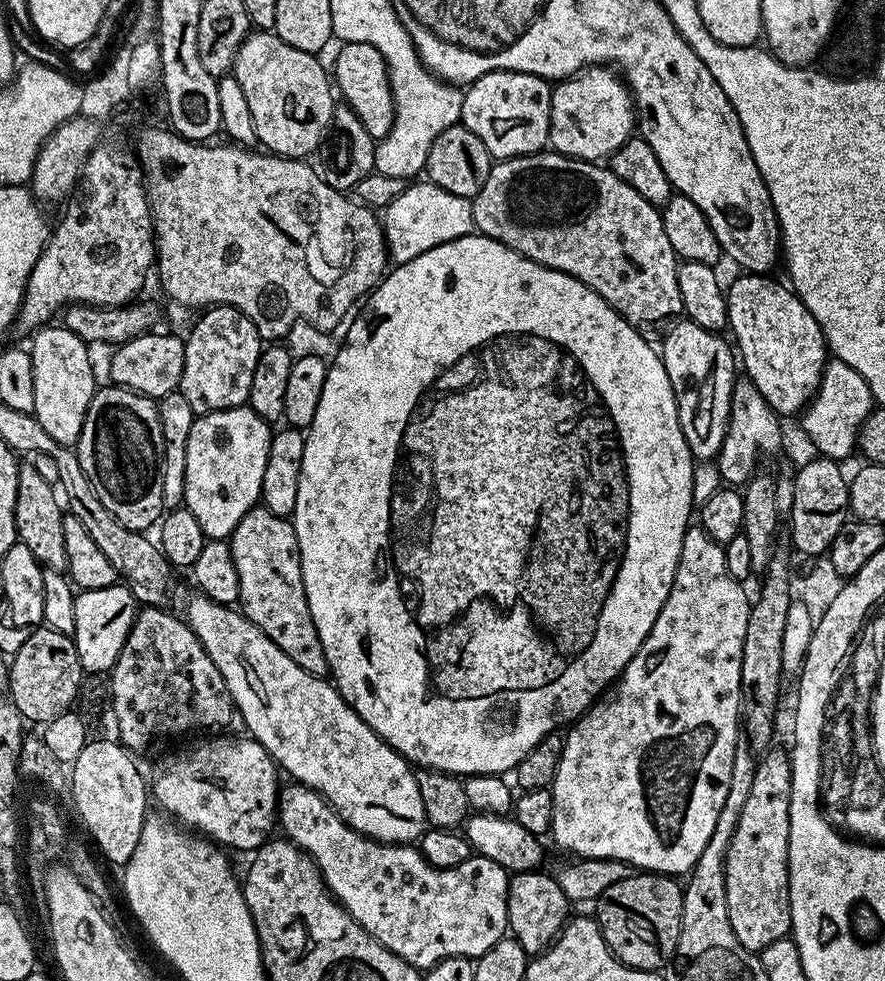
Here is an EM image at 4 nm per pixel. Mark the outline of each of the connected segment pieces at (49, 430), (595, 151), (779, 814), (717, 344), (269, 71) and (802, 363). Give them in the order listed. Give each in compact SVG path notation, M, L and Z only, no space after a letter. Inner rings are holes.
M47 324L37 329L33 333L32 344L28 349L31 354L31 369L34 375L34 404L33 415L38 418L38 422L45 427L46 434L50 435L54 441L60 445L73 447L77 438L81 436L82 424L85 421L86 410L93 400L93 394L98 387L98 381L94 376L94 368L90 358L89 345L84 340L78 338L76 334L63 325Z
M589 66L553 87L548 138L555 151L575 160L600 162L611 157L633 135L638 116L631 91L612 72L615 71L608 66Z
M773 746L759 757L754 774L754 786L750 786L750 798L742 806L738 826L730 838L730 846L724 855L726 874L726 906L730 914L730 926L748 952L759 954L770 942L785 939L792 931L790 914L790 890L788 889L788 843L790 842L790 790L792 789L792 757L779 746Z
M687 318L673 323L668 330L668 337L664 340L664 352L662 348L662 359L666 374L670 378L670 386L676 395L678 422L682 426L686 446L693 461L715 461L722 450L722 438L726 436L728 429L732 387L738 382L737 357L727 339L724 341L713 329L698 326Z
M272 30L249 31L242 42L236 60L232 63L231 75L238 78L238 86L242 86L242 91L246 94L250 115L254 117L257 141L269 153L289 158L308 158L323 140L325 143L332 128L334 84L330 79L329 69L327 72L320 65L320 59L319 55L306 50L294 50L290 42L282 42L282 38L278 38Z
M764 274L740 275L744 276L738 277L732 285L727 285L726 295L728 297L727 327L732 328L731 339L742 361L743 371L744 368L748 371L745 372L747 379L751 380L753 386L762 394L762 398L766 398L773 412L781 417L788 416L791 412L799 413L815 396L816 389L820 387L820 377L824 374L826 363L824 331L820 329L819 322L813 318L804 301L791 287L783 288L782 285L767 280L769 277Z

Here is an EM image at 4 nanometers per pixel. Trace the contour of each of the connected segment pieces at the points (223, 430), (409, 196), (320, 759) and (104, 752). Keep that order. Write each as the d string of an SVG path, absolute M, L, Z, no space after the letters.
M247 406L197 415L186 442L183 507L198 518L207 539L228 540L244 515L261 503L262 474L266 474L272 434L269 421Z
M429 180L407 185L403 193L384 209L382 223L389 257L396 264L405 264L442 242L457 240L475 231L471 199L442 190Z
M203 594L195 595L188 600L186 623L191 628L193 634L202 642L206 654L210 654L214 666L218 666L218 674L222 674L222 678L226 682L226 690L232 696L235 711L238 713L239 719L241 716L244 719L245 726L248 727L245 728L247 735L258 741L271 754L277 765L283 771L285 768L292 775L291 779L295 783L305 784L307 788L314 790L347 824L354 830L358 830L363 836L368 836L372 840L381 840L384 844L412 844L419 841L426 831L426 821L424 818L424 807L422 806L422 794L418 790L418 782L416 781L416 772L413 765L409 764L404 757L399 756L378 734L374 734L374 730L370 730L370 726L366 726L366 722L362 722L360 715L340 697L340 692L336 689L336 685L331 679L315 676L306 670L302 670L302 666L298 666L298 662L292 661L283 650L278 646L274 646L272 639L261 628L254 626L254 622L250 622L245 618L243 611L226 604L214 602L209 596Z
M89 739L88 745L70 765L70 787L73 794L71 807L80 815L86 831L92 835L100 852L112 864L127 864L142 826L149 815L150 788L144 784L144 776L135 764L133 753L123 744L112 740Z

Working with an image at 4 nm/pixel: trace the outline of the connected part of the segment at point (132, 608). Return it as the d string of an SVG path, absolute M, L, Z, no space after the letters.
M117 582L102 590L83 590L74 602L74 630L78 662L85 673L111 673L118 654L130 634L130 626L138 611L136 595L123 583Z

